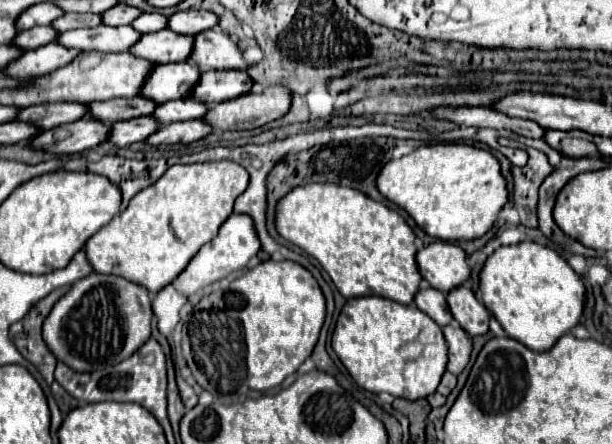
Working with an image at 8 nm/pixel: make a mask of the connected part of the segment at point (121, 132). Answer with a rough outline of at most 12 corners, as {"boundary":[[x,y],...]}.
{"boundary":[[152,117],[118,121],[108,143],[128,147],[158,129]]}

